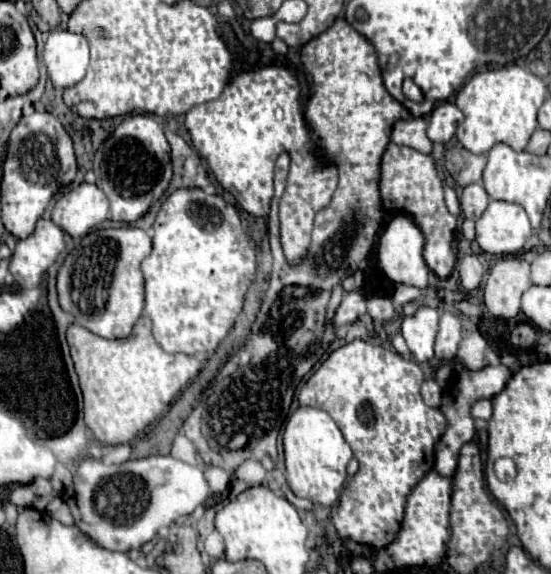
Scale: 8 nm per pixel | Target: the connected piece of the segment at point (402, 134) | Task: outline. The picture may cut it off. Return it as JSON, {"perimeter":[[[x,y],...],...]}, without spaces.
{"perimeter":[[[411,117],[411,119],[399,119],[393,125],[391,143],[395,145],[407,145],[411,149],[417,149],[421,153],[431,153],[431,141],[425,135],[427,121],[423,117]]]}

